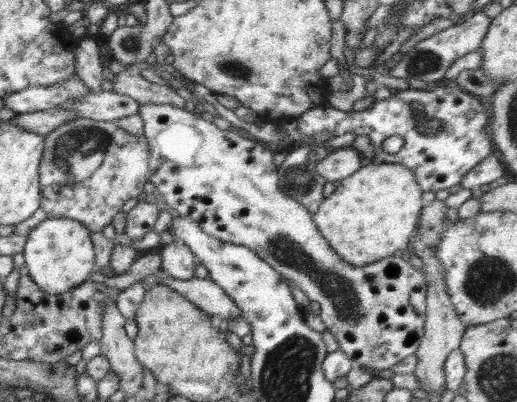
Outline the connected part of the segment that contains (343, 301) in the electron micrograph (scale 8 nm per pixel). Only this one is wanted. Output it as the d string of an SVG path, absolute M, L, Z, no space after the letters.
M140 104L140 112L138 112L138 115L143 121L143 136L146 138L148 147L150 148L151 158L148 180L154 184L155 191L161 195L161 198L165 200L168 207L176 210L176 214L192 219L206 234L214 236L222 242L229 242L230 244L249 248L262 258L264 262L267 262L274 270L277 270L284 278L290 281L291 284L300 288L310 301L318 302L321 308L320 318L322 318L322 322L326 324L326 328L336 337L339 350L344 352L346 357L352 359L356 363L356 366L364 365L373 369L386 370L398 364L404 358L414 355L423 339L425 327L425 306L428 287L425 276L414 269L408 261L402 259L402 256L392 255L364 266L354 266L346 262L334 252L328 241L320 234L320 231L314 225L314 216L312 216L310 211L301 202L294 200L286 192L282 192L279 167L272 163L275 152L272 147L265 146L262 142L254 142L254 140L244 138L244 136L233 132L232 129L220 129L213 122L208 122L208 120L201 118L200 115L196 116L195 112L188 112L188 110L184 109L170 106L170 104Z

